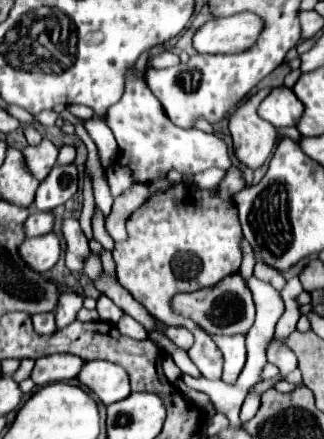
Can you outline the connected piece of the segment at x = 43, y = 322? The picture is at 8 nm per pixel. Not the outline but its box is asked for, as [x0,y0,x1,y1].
[32,313,56,335]

